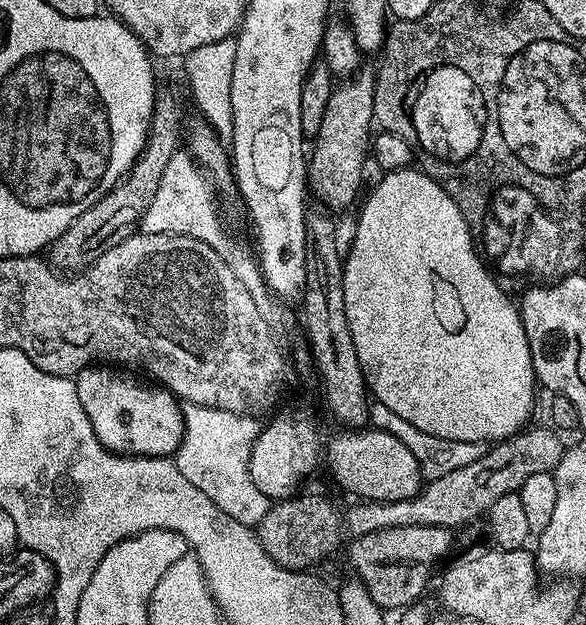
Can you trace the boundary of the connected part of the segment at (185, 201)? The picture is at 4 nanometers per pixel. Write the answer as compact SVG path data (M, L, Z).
M178 149L171 157L171 161L167 165L167 169L163 169L163 177L159 177L159 189L155 192L155 201L151 201L151 205L147 209L147 213L142 217L139 224L140 230L147 235L182 235L183 237L195 237L199 241L203 241L207 245L211 245L211 249L215 249L215 253L219 253L219 257L223 261L227 261L227 265L235 271L235 275L250 290L251 295L255 299L257 306L264 308L266 306L265 295L267 296L267 288L265 279L261 276L261 268L257 265L257 260L245 247L240 247L231 236L225 232L225 227L221 224L221 215L217 212L217 199L213 196L215 192L214 184L208 175L197 166L192 155L188 150Z

